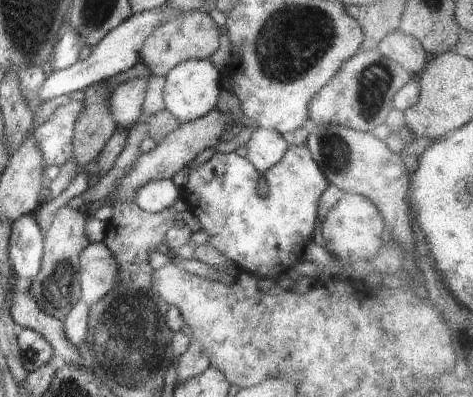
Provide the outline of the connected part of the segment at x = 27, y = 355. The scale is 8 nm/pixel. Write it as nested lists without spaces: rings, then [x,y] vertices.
[[[21,328],[17,332],[17,342],[20,361],[28,372],[48,364],[55,356],[50,343],[33,329]]]

